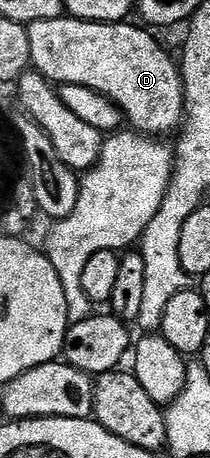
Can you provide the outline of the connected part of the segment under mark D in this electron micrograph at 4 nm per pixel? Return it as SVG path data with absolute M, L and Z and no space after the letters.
M71 17L34 21L27 24L31 66L53 84L86 85L110 97L119 105L125 120L136 126L137 132L149 137L168 137L164 135L170 134L172 130L173 134L184 121L184 78L180 76L177 60L168 56L167 49L152 36L155 34L140 27L135 27L132 21L91 23Z

